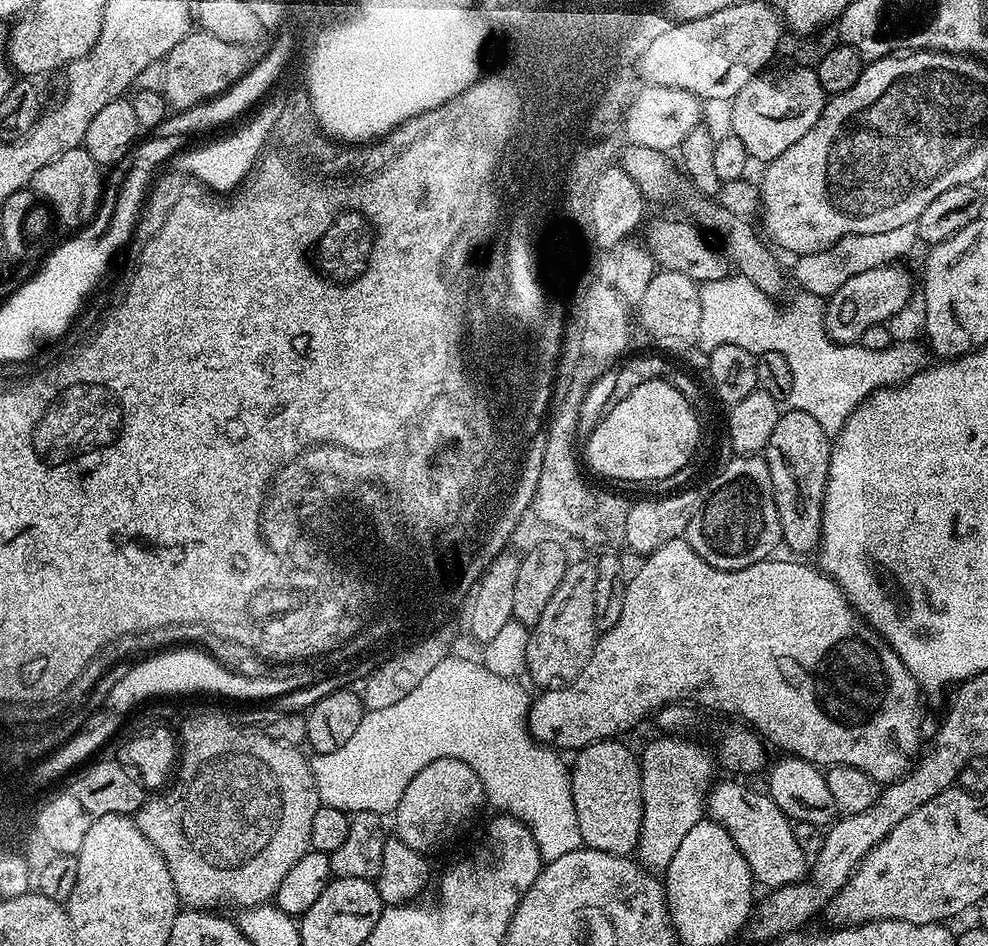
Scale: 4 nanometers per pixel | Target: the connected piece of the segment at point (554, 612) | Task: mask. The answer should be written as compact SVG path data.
M573 559L566 574L562 574L562 582L558 582L558 590L554 590L554 598L546 602L542 618L538 618L529 631L525 669L526 676L537 684L537 689L563 688L582 674L582 666L586 666L598 639L594 608L595 578L596 565L592 560Z

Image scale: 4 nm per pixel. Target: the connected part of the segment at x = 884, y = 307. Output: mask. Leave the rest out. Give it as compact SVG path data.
M883 266L865 270L847 279L827 297L824 305L824 329L826 334L836 344L854 344L862 338L865 330L875 324L887 324L888 319L902 306L906 306L913 299L912 280L907 272L898 266Z

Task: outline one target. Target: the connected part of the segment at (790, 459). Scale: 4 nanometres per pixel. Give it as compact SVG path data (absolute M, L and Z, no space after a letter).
M794 407L781 411L777 426L770 435L762 456L768 461L770 482L773 483L778 522L781 523L780 539L783 547L786 546L792 551L789 553L817 551L824 491L828 481L829 451L829 433L822 430L815 418L810 418L810 414Z

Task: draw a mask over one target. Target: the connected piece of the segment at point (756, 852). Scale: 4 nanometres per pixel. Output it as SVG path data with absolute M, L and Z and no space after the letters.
M736 780L713 783L706 796L706 812L728 831L742 858L746 858L757 885L765 884L765 889L773 890L796 884L809 875L810 860L798 846L793 821L767 791L751 792L746 785L739 784Z

